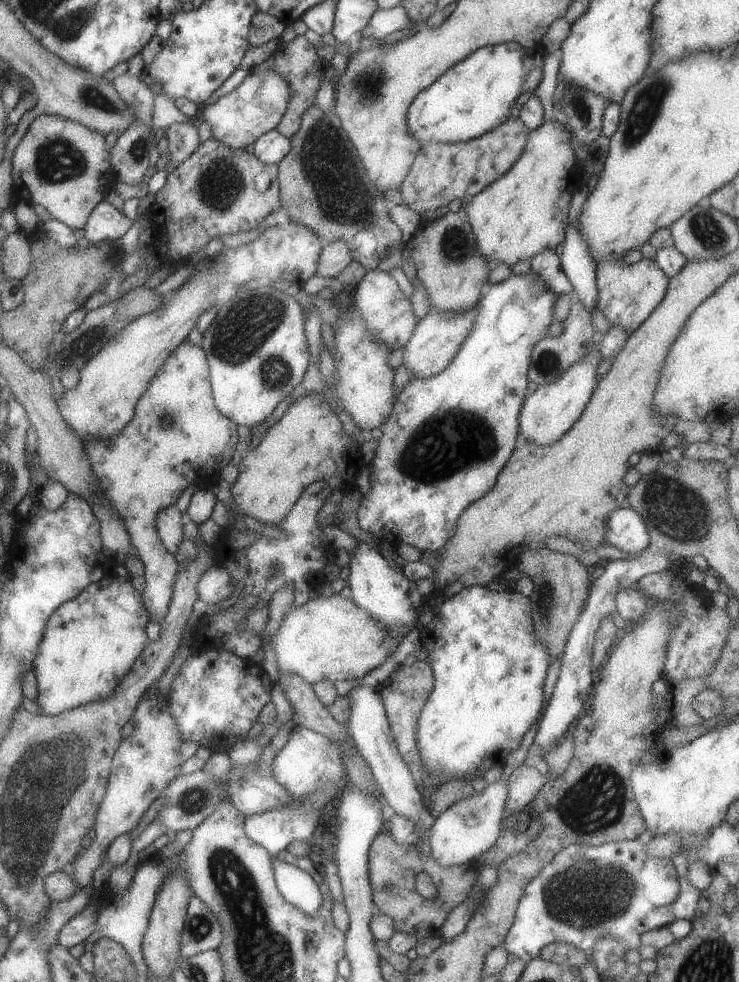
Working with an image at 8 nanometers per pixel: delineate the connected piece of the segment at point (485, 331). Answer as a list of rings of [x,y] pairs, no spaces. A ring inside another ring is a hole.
[[[531,270],[521,276],[511,274],[503,282],[487,285],[483,296],[479,300],[479,313],[475,318],[474,326],[468,338],[462,344],[462,348],[457,353],[456,358],[445,369],[442,369],[442,372],[431,377],[424,377],[423,379],[411,377],[402,392],[397,396],[389,419],[380,427],[383,433],[379,438],[379,446],[375,457],[370,462],[370,489],[363,494],[363,500],[356,512],[362,529],[372,533],[374,537],[382,538],[382,540],[389,542],[390,547],[411,544],[414,548],[421,550],[422,553],[430,552],[430,550],[434,552],[434,550],[440,550],[444,543],[454,534],[459,514],[464,512],[464,508],[468,508],[475,500],[482,498],[487,492],[490,492],[491,488],[494,488],[500,471],[518,446],[518,442],[521,441],[519,418],[524,404],[524,396],[526,396],[526,386],[530,382],[527,375],[530,355],[534,345],[548,336],[548,327],[554,322],[552,320],[552,304],[554,304],[558,295],[550,293],[544,286],[541,276]]]

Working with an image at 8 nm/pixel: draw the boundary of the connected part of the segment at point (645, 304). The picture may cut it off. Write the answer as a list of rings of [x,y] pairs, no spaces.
[[[638,257],[634,260],[616,262],[602,261],[597,264],[597,287],[599,299],[597,307],[610,324],[622,327],[631,335],[663,302],[670,282],[669,276],[656,264],[656,261]]]

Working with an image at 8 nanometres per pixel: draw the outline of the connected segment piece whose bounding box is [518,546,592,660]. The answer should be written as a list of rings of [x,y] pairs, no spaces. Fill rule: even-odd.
[[[548,546],[543,549],[526,550],[521,554],[518,566],[534,584],[534,591],[529,599],[536,634],[546,646],[551,660],[560,659],[570,631],[587,604],[592,581],[591,569],[587,569],[573,555],[551,551]]]

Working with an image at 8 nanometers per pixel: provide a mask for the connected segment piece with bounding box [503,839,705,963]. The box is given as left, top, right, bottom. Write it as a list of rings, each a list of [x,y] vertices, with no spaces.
[[[618,841],[617,843],[604,843],[597,847],[579,845],[566,847],[561,850],[545,867],[535,876],[524,889],[515,912],[513,925],[510,927],[504,948],[517,956],[525,963],[534,960],[534,957],[542,956],[542,950],[550,943],[566,943],[574,945],[577,949],[590,952],[599,938],[612,937],[622,941],[628,949],[638,948],[640,935],[644,932],[672,924],[675,920],[688,919],[693,921],[699,899],[705,892],[694,888],[688,880],[688,865],[690,861],[680,854],[675,854],[672,864],[677,868],[681,893],[678,898],[669,905],[659,907],[650,903],[642,896],[642,885],[637,880],[640,867],[648,858],[644,853],[643,844],[633,841]]]

